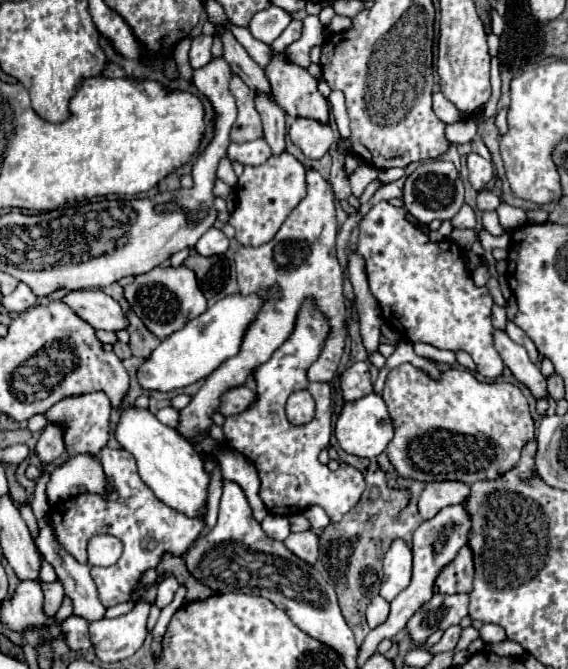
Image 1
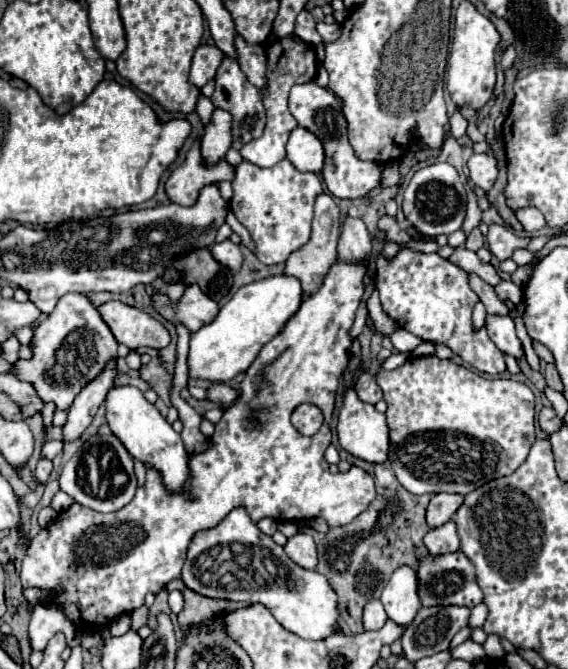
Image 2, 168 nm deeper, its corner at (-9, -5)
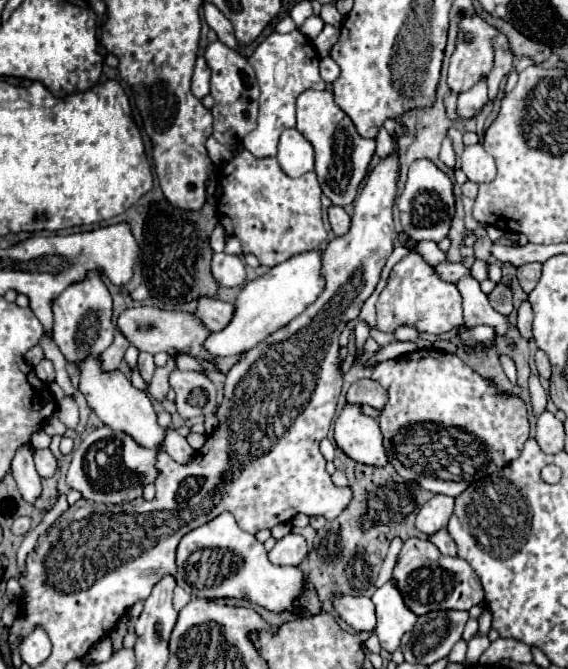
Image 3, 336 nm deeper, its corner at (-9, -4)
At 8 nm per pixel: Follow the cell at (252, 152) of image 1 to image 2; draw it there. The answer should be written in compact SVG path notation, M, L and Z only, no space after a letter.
M295 34L285 36L267 48L267 72L265 72L267 84L265 84L265 88L261 88L263 106L267 110L267 124L265 124L261 138L255 138L241 148L241 156L247 162L251 162L259 168L269 168L285 158L285 142L289 138L289 132L297 126L297 122L293 120L293 116L289 116L289 110L287 110L289 90L295 84L303 84L303 82L313 80L315 76L317 76L315 48L307 42L303 42L299 36L295 36Z

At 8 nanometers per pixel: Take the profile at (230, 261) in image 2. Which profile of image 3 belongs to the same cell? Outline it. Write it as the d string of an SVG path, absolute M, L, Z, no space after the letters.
M215 253L211 271L221 287L235 287L245 281L245 263L243 263L241 255Z

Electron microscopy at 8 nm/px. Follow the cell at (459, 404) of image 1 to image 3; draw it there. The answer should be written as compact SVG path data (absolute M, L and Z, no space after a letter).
M417 349L405 357L379 363L373 369L371 379L381 383L389 393L389 401L379 415L389 463L405 481L415 481L431 493L443 493L449 497L461 495L469 485L515 461L529 439L525 401L515 393L499 393L491 379L475 373L453 353Z

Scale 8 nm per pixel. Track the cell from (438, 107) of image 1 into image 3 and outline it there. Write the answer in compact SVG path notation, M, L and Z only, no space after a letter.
M449 137L443 141L443 147L441 147L441 155L439 155L439 159L441 159L447 167L455 167L455 151L453 151L453 143L451 143Z

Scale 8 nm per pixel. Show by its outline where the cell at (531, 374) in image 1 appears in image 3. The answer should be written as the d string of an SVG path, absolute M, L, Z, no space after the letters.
M471 275L463 277L457 283L457 289L463 297L463 317L465 317L465 325L489 325L495 329L495 335L503 337L507 335L511 323L505 315L497 313L489 301L487 295L479 289L479 281L475 281Z

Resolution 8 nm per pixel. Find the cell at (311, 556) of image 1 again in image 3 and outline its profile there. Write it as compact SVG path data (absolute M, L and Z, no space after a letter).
M289 533L277 541L269 551L269 559L275 565L299 565L307 557L307 541L303 535Z

